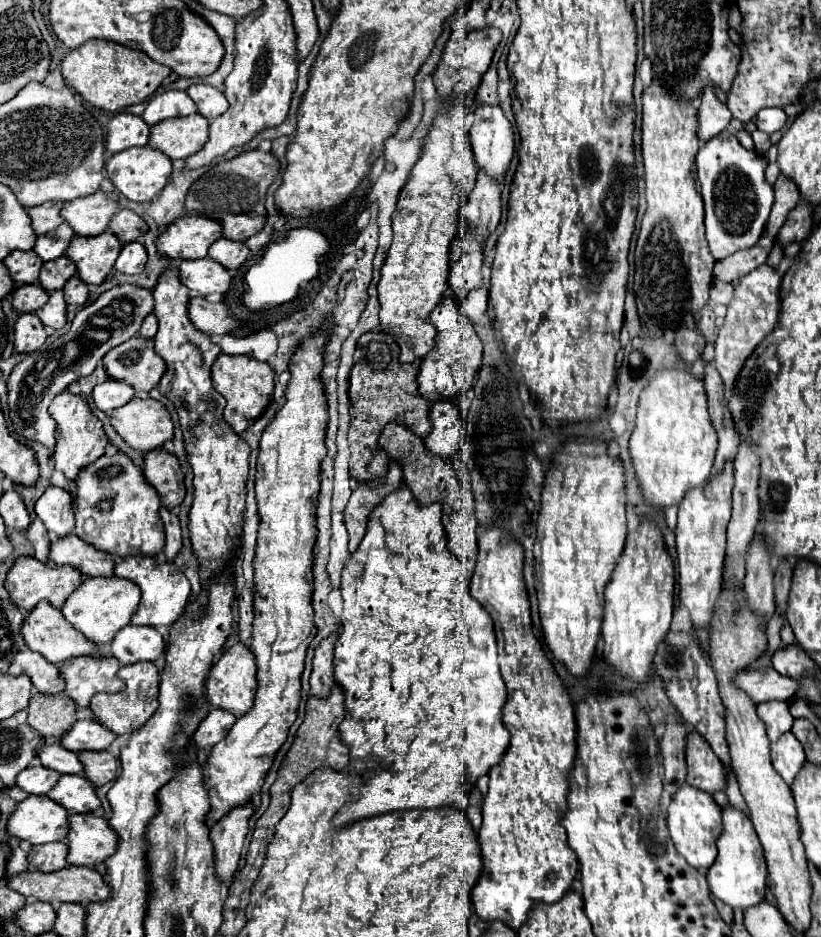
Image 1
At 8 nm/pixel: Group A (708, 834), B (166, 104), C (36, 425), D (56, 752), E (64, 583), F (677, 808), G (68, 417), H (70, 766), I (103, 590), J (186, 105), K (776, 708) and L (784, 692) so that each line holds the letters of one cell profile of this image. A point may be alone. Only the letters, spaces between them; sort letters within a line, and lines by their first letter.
A F
B J
C
D H
E
G
I
K
L

